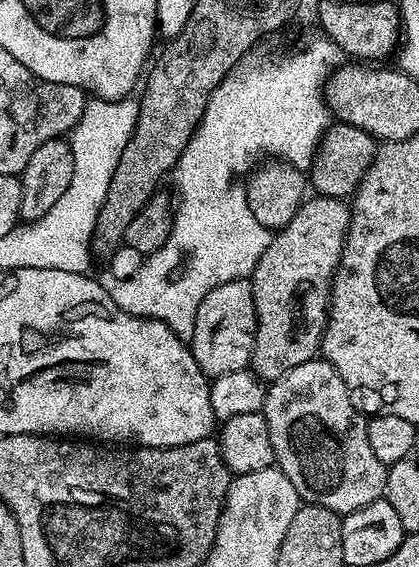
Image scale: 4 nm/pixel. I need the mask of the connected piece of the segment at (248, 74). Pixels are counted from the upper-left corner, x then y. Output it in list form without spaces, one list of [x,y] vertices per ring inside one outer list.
[[[320,38],[309,41],[304,48],[299,48],[288,56],[251,64],[248,68],[240,67],[215,87],[215,93],[207,103],[203,121],[191,135],[191,141],[185,146],[173,169],[179,205],[176,208],[174,205],[165,246],[144,259],[141,270],[133,274],[128,284],[119,284],[117,306],[121,306],[121,310],[134,316],[144,316],[146,320],[165,322],[165,326],[169,326],[173,334],[190,341],[201,298],[205,298],[209,290],[225,282],[250,277],[261,254],[265,254],[273,232],[272,229],[261,226],[257,218],[253,218],[247,205],[245,176],[239,172],[250,173],[253,166],[258,165],[264,157],[278,158],[300,170],[310,169],[323,134],[333,123],[331,109],[323,98],[323,86],[344,60],[343,53],[332,40]]]

